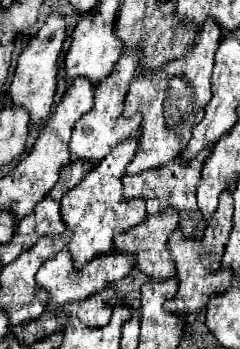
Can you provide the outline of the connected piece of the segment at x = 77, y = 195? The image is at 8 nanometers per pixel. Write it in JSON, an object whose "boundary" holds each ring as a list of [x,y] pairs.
{"boundary":[[[132,134],[124,142],[116,144],[114,150],[98,166],[94,166],[92,172],[88,172],[78,186],[68,190],[62,198],[62,218],[64,218],[66,228],[72,232],[72,240],[68,248],[74,256],[76,268],[82,268],[94,256],[112,252],[114,234],[136,226],[146,214],[146,200],[144,198],[130,198],[130,200],[124,198],[122,184],[120,184],[126,172],[126,166],[130,164],[132,156],[138,152],[138,138],[140,134]]]}

